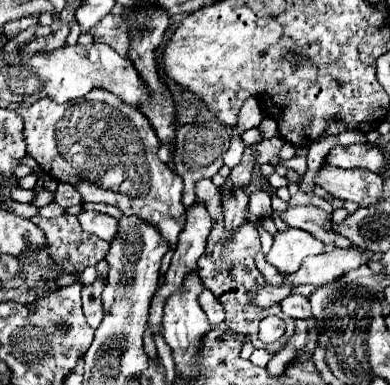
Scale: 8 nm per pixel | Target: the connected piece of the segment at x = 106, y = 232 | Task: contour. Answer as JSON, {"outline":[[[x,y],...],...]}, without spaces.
{"outline":[[[80,211],[76,217],[84,231],[88,231],[104,241],[110,241],[114,237],[114,231],[118,231],[118,221],[110,215],[102,215],[96,211]]]}

